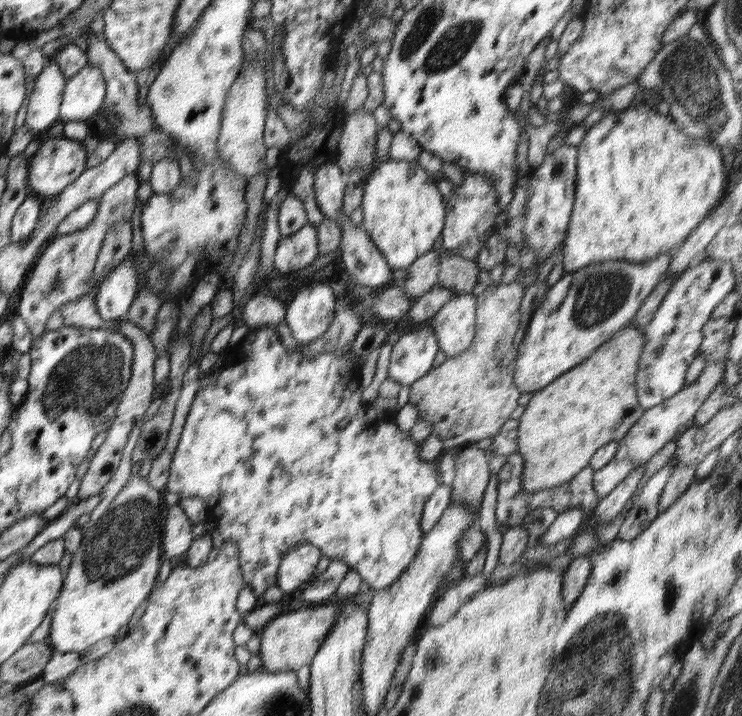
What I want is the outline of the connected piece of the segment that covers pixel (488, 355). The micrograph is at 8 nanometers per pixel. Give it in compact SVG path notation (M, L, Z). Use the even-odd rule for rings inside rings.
M493 282L492 285L488 285L487 288L477 296L477 305L476 305L476 318L475 318L475 325L477 326L476 334L474 335L474 340L472 341L471 347L467 348L460 356L448 357L440 366L430 369L430 372L427 372L420 380L416 380L414 384L410 385L410 392L409 392L409 403L413 404L419 412L420 417L424 417L427 421L430 421L430 424L433 426L433 432L438 430L438 432L446 432L446 426L450 424L450 428L452 428L452 422L454 420L462 420L462 416L466 418L466 436L439 436L443 441L444 444L442 446L443 450L448 449L461 449L467 443L474 443L484 440L484 438L492 438L498 434L500 428L503 427L503 424L510 419L510 414L512 411L518 406L518 398L521 394L521 390L512 382L512 374L514 374L514 368L512 368L512 364L514 364L514 360L518 355L518 351L512 347L512 342L514 342L514 338L516 338L516 332L518 332L518 326L520 322L520 313L519 313L519 306L520 301L522 300L522 296L524 294L524 286L522 286L518 282L511 282L508 284L502 284L501 282L495 283Z

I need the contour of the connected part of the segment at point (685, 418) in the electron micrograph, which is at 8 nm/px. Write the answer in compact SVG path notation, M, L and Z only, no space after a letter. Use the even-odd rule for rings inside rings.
M726 359L708 362L694 383L682 387L680 392L661 402L658 406L644 411L644 414L630 427L626 436L617 441L618 448L614 458L593 475L594 493L598 498L608 496L620 482L624 482L624 478L628 478L628 474L632 470L636 470L638 466L645 466L652 456L662 450L668 442L673 441L673 436L679 435L686 426L692 423L698 408L708 398L721 378L724 378Z

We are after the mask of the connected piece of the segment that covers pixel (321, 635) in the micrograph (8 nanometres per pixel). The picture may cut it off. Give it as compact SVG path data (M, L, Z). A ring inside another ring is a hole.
M306 605L288 614L280 614L271 620L264 628L261 637L259 655L262 661L262 669L268 672L284 672L285 670L298 670L302 666L308 666L321 644L329 635L331 628L339 618L343 610L340 605L325 605L316 607Z

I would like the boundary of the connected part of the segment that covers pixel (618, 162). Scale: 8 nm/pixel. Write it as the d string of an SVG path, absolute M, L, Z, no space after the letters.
M640 105L631 106L620 112L612 112L599 122L590 127L584 138L577 145L577 173L576 190L573 202L573 211L570 217L567 237L563 240L563 270L565 273L580 270L588 264L602 262L603 260L627 260L631 263L645 263L655 259L660 254L673 254L674 251L685 241L685 238L698 226L699 222L718 204L718 199L725 191L724 165L722 164L722 153L716 142L704 139L695 139L685 135L676 121L667 115L659 114L656 107Z

